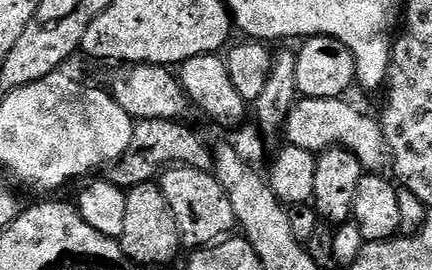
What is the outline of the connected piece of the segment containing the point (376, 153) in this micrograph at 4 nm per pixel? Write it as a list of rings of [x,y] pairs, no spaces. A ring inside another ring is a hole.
[[[303,97],[296,100],[287,117],[285,126],[285,141],[288,145],[296,145],[309,150],[316,155],[325,149],[350,149],[361,162],[364,170],[375,171],[379,164],[385,161],[385,146],[383,144],[383,126],[378,120],[358,113],[347,99],[317,99]]]

